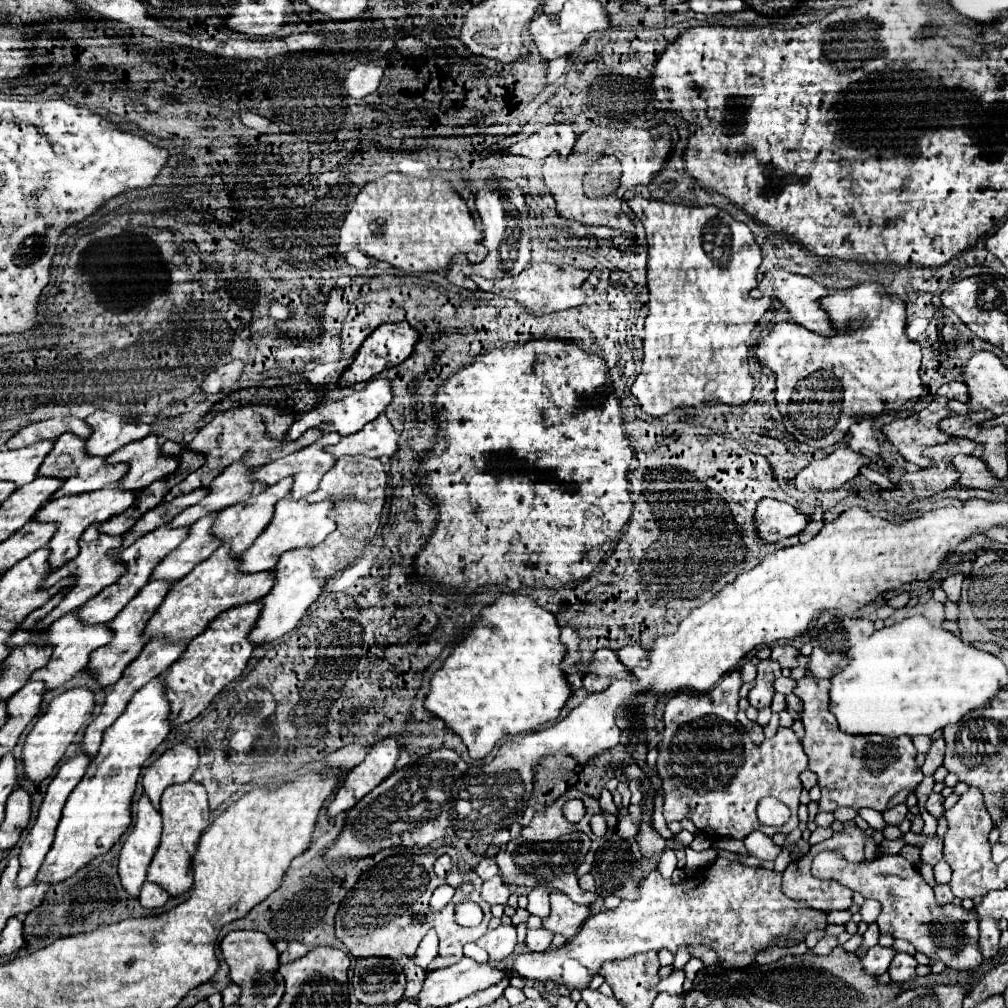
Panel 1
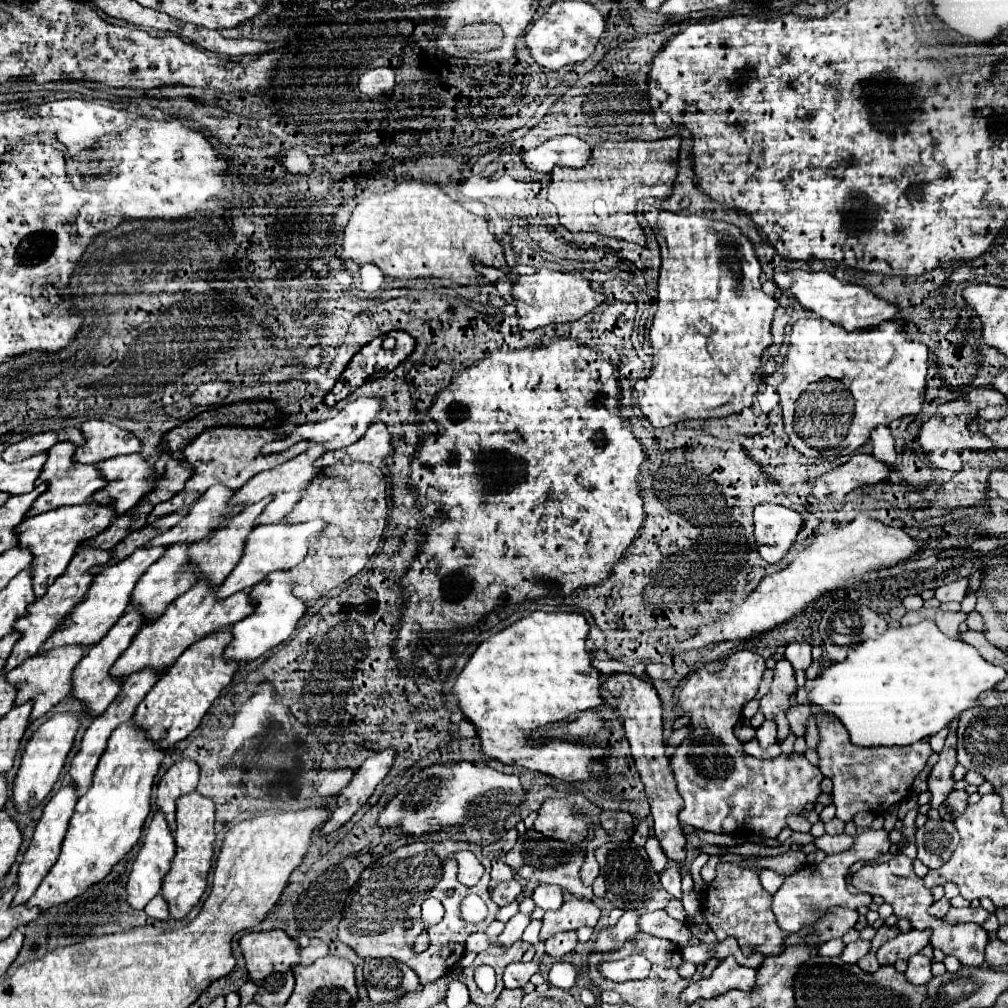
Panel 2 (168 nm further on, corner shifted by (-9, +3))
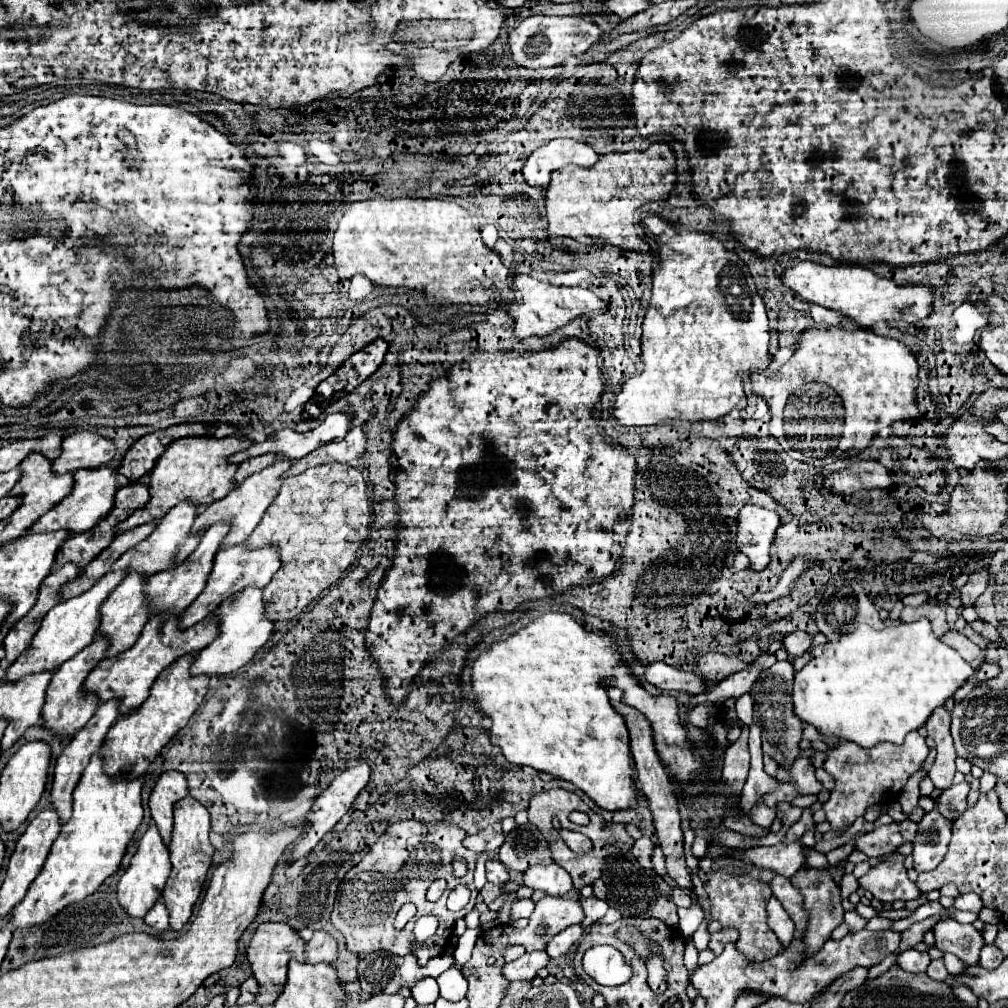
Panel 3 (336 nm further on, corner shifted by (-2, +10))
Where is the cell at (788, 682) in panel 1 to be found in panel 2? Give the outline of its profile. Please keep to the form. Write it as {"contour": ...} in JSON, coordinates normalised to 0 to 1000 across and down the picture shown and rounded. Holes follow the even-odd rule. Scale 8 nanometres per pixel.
{"contour":[[[913,616],[911,620],[905,620],[905,622],[881,624],[881,626],[879,626],[877,630],[873,630],[871,634],[859,634],[859,636],[855,636],[853,640],[843,642],[841,652],[839,652],[837,656],[821,660],[810,674],[800,676],[800,680],[792,684],[790,693],[792,693],[794,699],[812,699],[813,705],[831,711],[831,715],[833,715],[833,717],[839,721],[839,725],[843,727],[845,737],[849,737],[849,739],[853,739],[853,741],[897,741],[897,739],[909,737],[909,735],[913,735],[913,733],[917,733],[919,729],[923,731],[923,729],[935,725],[937,721],[940,721],[940,717],[942,717],[948,709],[952,709],[954,705],[958,705],[958,703],[970,699],[972,688],[976,688],[976,686],[980,686],[980,684],[986,684],[988,678],[994,676],[996,672],[998,672],[998,666],[996,666],[992,660],[984,660],[984,658],[976,656],[976,654],[972,652],[972,648],[970,648],[964,640],[960,640],[960,638],[956,638],[956,636],[952,636],[952,634],[942,634],[942,632],[938,632],[935,626],[931,626],[931,622],[929,622],[927,616]]]}

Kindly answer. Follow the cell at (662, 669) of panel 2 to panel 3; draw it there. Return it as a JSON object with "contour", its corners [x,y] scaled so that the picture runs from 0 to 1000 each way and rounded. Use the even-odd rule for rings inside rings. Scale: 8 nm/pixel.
{"contour":[[[660,657],[642,659],[640,661],[640,675],[652,683],[658,683],[658,685],[680,685],[686,688],[693,688],[693,687],[701,685],[699,677],[691,669],[672,665]]]}

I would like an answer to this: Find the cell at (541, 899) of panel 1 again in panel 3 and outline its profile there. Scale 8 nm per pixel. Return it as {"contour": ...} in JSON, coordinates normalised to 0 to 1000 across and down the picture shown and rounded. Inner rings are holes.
{"contour":[[[553,857],[529,859],[529,863],[523,863],[519,867],[519,877],[545,889],[561,889],[568,881],[566,869]]]}

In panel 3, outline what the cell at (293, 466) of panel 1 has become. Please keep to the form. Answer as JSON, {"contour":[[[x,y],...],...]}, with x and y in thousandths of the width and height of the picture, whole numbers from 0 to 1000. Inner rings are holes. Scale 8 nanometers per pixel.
{"contour":[[[281,454],[281,456],[275,456],[275,458],[271,458],[269,462],[261,464],[259,468],[253,468],[253,470],[245,472],[239,482],[231,484],[223,494],[209,498],[201,508],[197,508],[195,522],[191,522],[191,528],[195,528],[195,526],[205,526],[211,518],[223,516],[223,518],[229,520],[229,526],[227,526],[227,530],[223,532],[223,538],[219,540],[219,544],[221,544],[221,542],[233,542],[233,540],[243,538],[243,536],[249,532],[249,528],[253,526],[253,522],[259,518],[263,506],[269,502],[269,498],[271,498],[273,492],[277,490],[277,482],[281,480],[283,468],[289,464],[289,460],[291,460],[291,456]]]}

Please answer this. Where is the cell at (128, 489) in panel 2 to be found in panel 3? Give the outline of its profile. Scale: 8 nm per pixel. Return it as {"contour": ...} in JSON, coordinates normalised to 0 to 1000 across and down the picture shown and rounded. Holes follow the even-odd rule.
{"contour":[[[104,460],[92,466],[74,466],[74,482],[72,482],[72,490],[68,490],[68,494],[64,494],[64,498],[61,498],[61,502],[55,502],[53,506],[49,506],[49,510],[43,510],[43,514],[39,514],[31,526],[72,526],[74,530],[92,524],[96,518],[100,518],[108,506],[112,504],[114,498],[114,488],[116,488],[118,480],[116,480],[116,464]]]}

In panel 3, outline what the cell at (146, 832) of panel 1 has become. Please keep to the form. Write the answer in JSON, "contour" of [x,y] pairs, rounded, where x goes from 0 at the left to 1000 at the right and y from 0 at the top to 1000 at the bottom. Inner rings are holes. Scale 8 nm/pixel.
{"contour":[[[148,819],[148,823],[142,827],[136,845],[130,851],[128,861],[124,863],[124,867],[120,869],[118,877],[116,877],[116,891],[118,897],[124,901],[124,905],[128,909],[134,911],[142,911],[148,903],[148,899],[152,899],[152,895],[160,889],[160,883],[168,871],[170,865],[170,855],[168,855],[168,843],[158,827],[158,823],[154,819]]]}

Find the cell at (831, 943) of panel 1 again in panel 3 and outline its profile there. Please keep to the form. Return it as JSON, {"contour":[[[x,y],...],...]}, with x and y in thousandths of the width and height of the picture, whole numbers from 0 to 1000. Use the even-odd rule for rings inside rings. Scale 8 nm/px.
{"contour":[[[838,905],[838,917],[842,919],[844,925],[850,925],[854,921],[858,921],[858,911],[854,911],[850,905]]]}

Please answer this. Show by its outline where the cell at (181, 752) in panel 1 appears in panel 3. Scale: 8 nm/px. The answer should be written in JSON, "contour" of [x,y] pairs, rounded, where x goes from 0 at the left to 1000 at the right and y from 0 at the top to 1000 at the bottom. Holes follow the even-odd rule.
{"contour":[[[178,764],[162,766],[150,786],[148,802],[150,810],[154,813],[154,819],[158,821],[164,837],[170,833],[170,819],[172,819],[172,798],[186,790],[186,772]]]}

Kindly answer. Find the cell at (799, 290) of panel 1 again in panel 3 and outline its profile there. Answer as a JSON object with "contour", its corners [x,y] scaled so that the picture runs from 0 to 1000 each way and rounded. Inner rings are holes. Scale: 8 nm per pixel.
{"contour":[[[791,260],[777,268],[775,280],[793,292],[797,298],[824,306],[842,313],[852,323],[866,323],[870,319],[898,317],[902,321],[912,319],[924,310],[924,286],[920,282],[890,284],[886,278],[872,276],[864,268],[854,264],[814,264],[811,260]]]}

